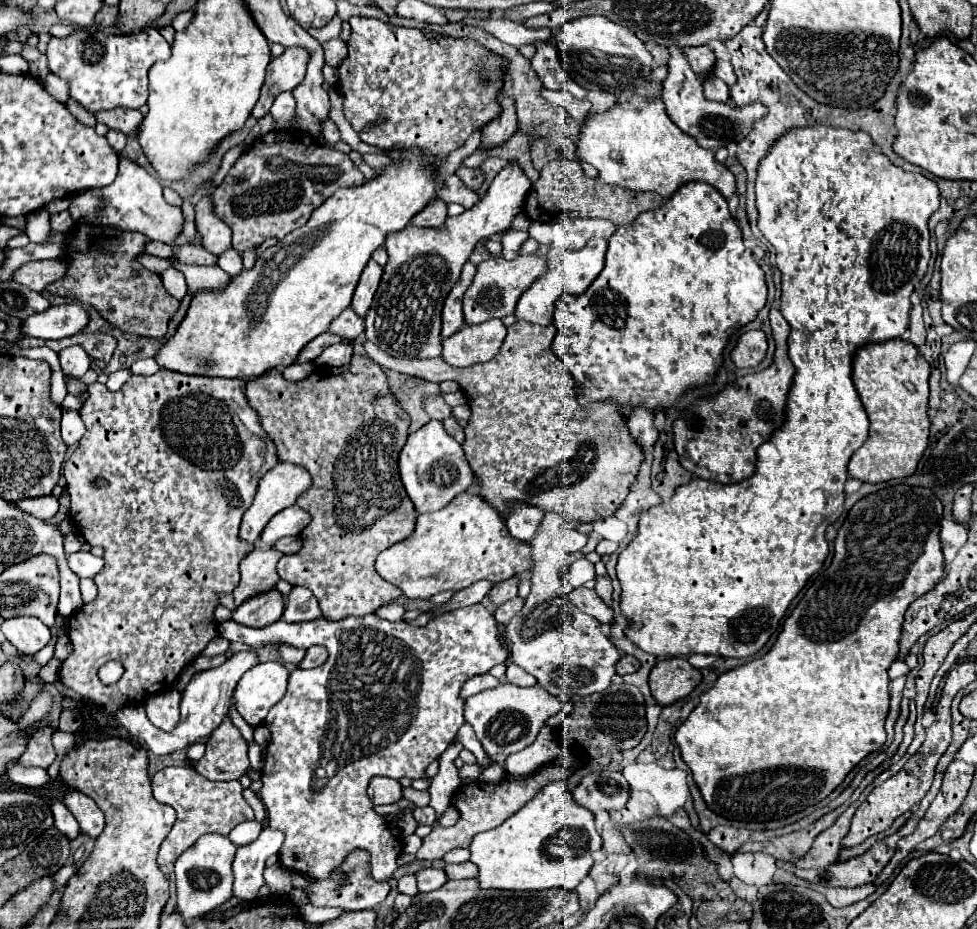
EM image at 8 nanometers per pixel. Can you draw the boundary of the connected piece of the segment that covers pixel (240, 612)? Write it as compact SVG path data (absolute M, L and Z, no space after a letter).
M271 590L265 594L253 596L241 606L237 606L237 610L233 612L233 620L251 628L263 628L279 620L283 610L285 610L285 598L281 596L281 592Z

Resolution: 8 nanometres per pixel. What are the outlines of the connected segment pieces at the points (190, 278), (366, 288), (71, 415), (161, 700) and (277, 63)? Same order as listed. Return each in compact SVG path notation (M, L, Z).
M173 260L185 278L187 278L187 294L193 298L199 292L221 292L231 282L231 276L223 272L219 266L187 266Z
M369 260L363 274L361 274L361 280L357 284L357 290L355 290L353 302L351 302L351 308L361 318L365 318L365 314L367 314L367 310L371 306L375 290L377 290L377 286L381 282L381 274L383 274L383 268L375 260Z
M67 410L63 412L63 420L61 420L61 438L67 446L73 446L77 444L85 434L85 424L79 416L79 412L73 412L73 410Z
M165 690L159 694L153 694L145 702L147 718L161 730L169 732L175 728L179 722L179 702L181 702L181 692L179 690Z
M287 48L281 56L277 56L269 62L261 96L259 96L253 112L251 112L255 118L263 118L265 114L269 114L269 108L271 108L273 100L281 92L293 90L305 78L307 58L309 58L307 50Z

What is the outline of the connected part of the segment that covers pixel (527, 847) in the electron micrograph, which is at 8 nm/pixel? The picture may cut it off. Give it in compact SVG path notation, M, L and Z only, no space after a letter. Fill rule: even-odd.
M551 782L547 784L533 800L529 800L517 814L513 814L509 820L505 820L501 826L489 830L489 832L479 832L473 838L473 852L471 852L471 862L479 866L479 884L481 888L503 888L503 890L533 890L533 860L541 862L541 858L549 860L569 860L561 868L555 866L555 874L551 872L549 866L549 878L547 882L551 886L575 890L577 884L587 876L591 864L593 864L593 850L601 848L601 836L595 830L593 814L579 806L573 800L573 794L567 790L567 784L561 782ZM561 828L573 828L585 832L585 852L579 856L565 856L565 858L555 858L549 854L549 840L561 830Z

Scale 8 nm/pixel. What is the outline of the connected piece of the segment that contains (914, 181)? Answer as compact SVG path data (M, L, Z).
M807 126L799 130L787 130L787 134L775 140L775 146L771 146L767 156L761 158L757 166L755 188L757 188L757 212L759 212L757 226L761 234L769 240L769 244L775 248L777 268L781 270L781 314L791 324L791 334L789 334L787 344L789 344L789 358L793 360L797 372L793 376L793 386L787 400L785 424L779 430L775 430L773 436L765 444L759 446L755 474L739 484L727 484L727 486L719 482L699 480L699 478L693 478L691 482L679 486L679 490L675 490L671 500L661 502L659 506L653 506L641 514L637 536L619 554L617 578L623 588L619 608L623 616L629 620L629 626L625 628L625 636L643 652L653 654L653 656L715 654L715 656L725 656L725 658L749 658L757 654L765 646L765 642L771 638L771 634L777 630L791 600L805 586L807 578L823 566L829 554L825 528L833 524L843 512L843 498L845 498L843 486L847 480L849 458L859 446L863 446L869 432L867 412L863 410L859 394L851 380L853 354L859 346L867 344L869 340L879 342L885 338L897 338L907 330L909 310L911 310L909 296L915 290L915 284L919 284L921 278L925 276L927 264L931 258L927 220L939 208L937 184L925 178L923 174L901 170L883 152L875 152L873 140L865 132L853 132L853 130L829 128L829 126Z

